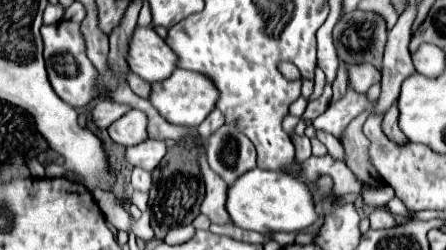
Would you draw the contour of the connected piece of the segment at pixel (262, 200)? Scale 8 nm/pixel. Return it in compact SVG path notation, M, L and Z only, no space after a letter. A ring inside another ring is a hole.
M250 169L238 177L226 191L226 211L232 223L240 229L258 231L258 233L276 233L276 231L300 231L316 223L318 213L312 205L310 189L282 171Z

